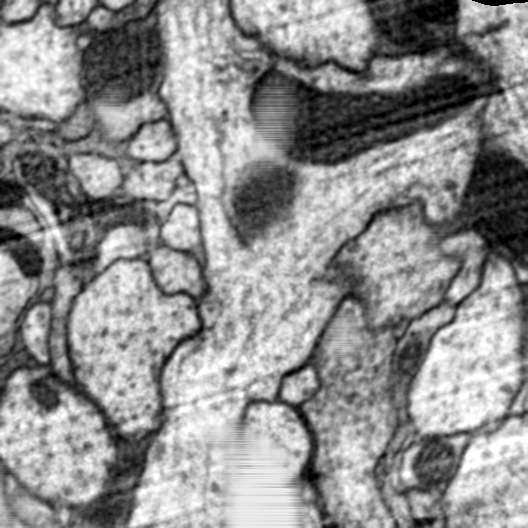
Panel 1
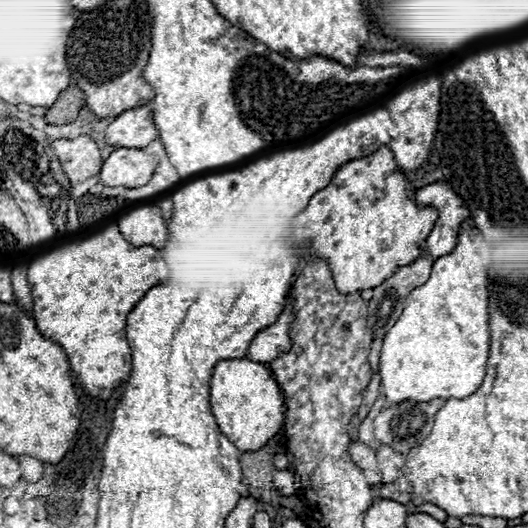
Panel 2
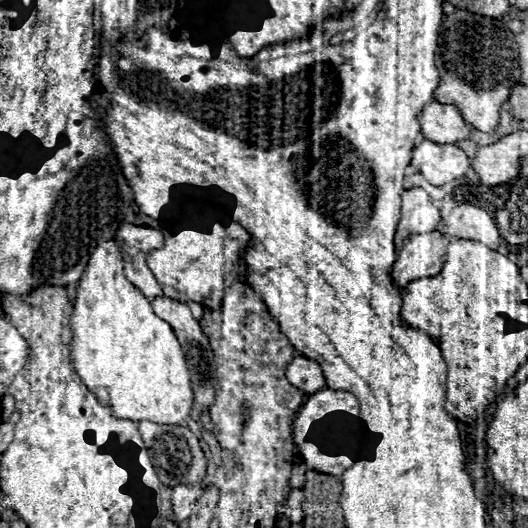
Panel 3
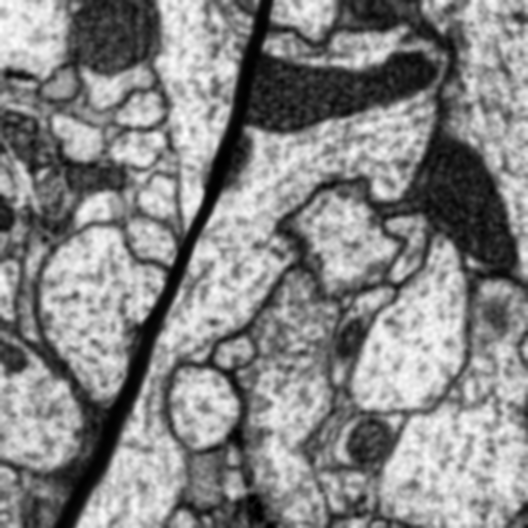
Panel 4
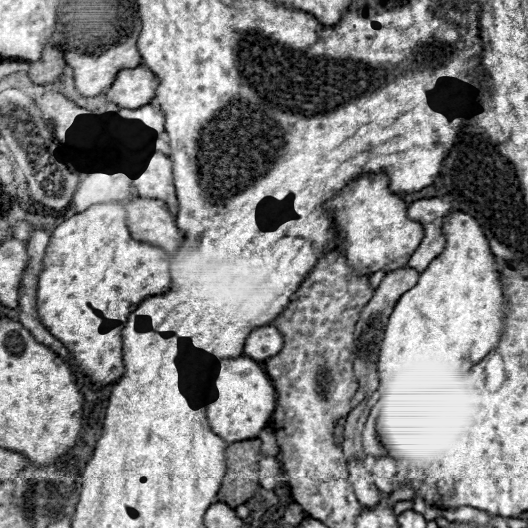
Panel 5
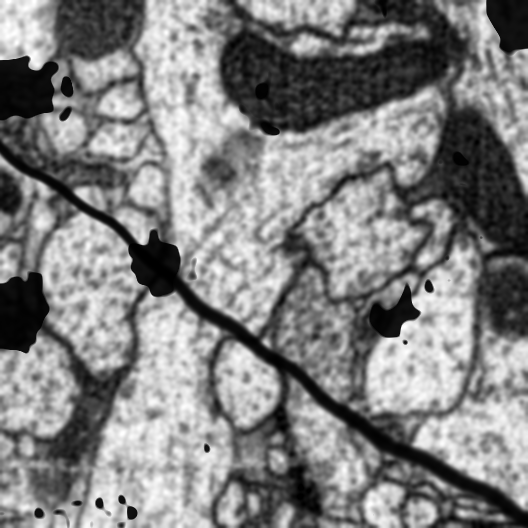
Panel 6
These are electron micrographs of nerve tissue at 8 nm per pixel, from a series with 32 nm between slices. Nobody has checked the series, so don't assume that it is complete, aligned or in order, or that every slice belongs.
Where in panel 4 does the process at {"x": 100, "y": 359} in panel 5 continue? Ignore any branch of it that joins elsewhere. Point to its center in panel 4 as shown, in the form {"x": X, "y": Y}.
{"x": 94, "y": 292}

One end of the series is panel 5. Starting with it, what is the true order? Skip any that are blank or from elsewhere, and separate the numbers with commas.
5, 3, 4, 1, 6, 2

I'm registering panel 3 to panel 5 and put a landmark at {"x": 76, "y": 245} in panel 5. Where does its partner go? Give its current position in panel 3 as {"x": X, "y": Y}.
{"x": 495, "y": 281}

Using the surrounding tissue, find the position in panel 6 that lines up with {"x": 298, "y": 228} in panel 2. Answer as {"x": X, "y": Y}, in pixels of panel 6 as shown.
{"x": 293, "y": 242}

